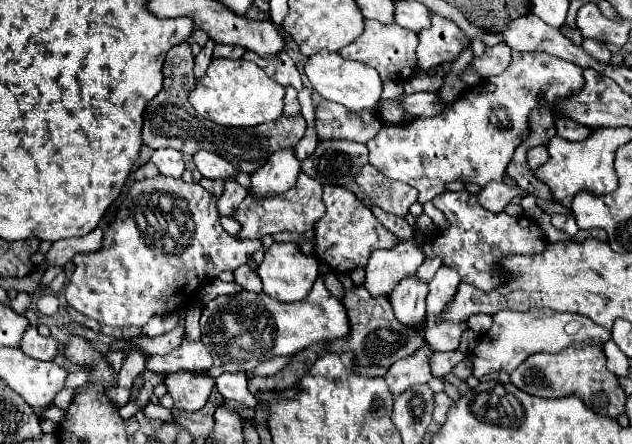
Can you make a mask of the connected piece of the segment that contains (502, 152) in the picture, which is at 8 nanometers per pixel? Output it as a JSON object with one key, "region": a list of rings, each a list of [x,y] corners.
{"region":[[[516,52],[506,72],[471,87],[458,98],[458,108],[448,108],[442,116],[417,118],[398,126],[384,124],[378,136],[368,142],[370,164],[384,176],[416,188],[420,192],[418,202],[428,202],[442,194],[446,182],[460,180],[478,186],[502,182],[514,150],[530,134],[532,110],[542,110],[542,100],[552,108],[558,98],[566,100],[578,94],[582,86],[584,76],[578,64],[544,52]]]}

